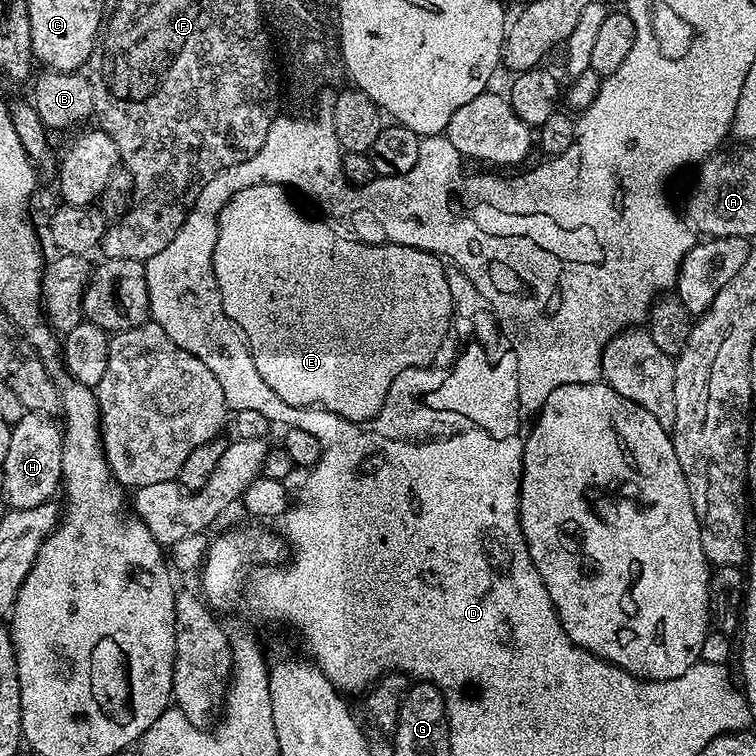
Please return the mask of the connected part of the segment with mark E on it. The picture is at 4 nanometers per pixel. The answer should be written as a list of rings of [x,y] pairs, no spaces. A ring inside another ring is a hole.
[[[259,184],[249,186],[246,190],[238,190],[238,194],[234,194],[230,202],[226,202],[218,218],[218,242],[214,242],[212,259],[214,278],[222,294],[222,306],[229,318],[244,332],[248,349],[252,351],[254,366],[258,374],[262,374],[262,382],[266,382],[266,386],[270,386],[270,390],[274,390],[274,394],[278,394],[282,402],[290,402],[290,406],[295,408],[325,408],[347,420],[370,418],[382,406],[386,390],[390,390],[389,381],[393,374],[402,374],[402,370],[407,368],[423,366],[435,354],[436,346],[449,339],[448,327],[452,324],[454,306],[448,301],[448,284],[444,284],[444,272],[440,272],[440,264],[433,260],[432,252],[405,244],[365,244],[364,241],[347,235],[339,236],[331,228],[331,223],[303,216],[288,196],[291,196],[289,189],[283,184]]]

